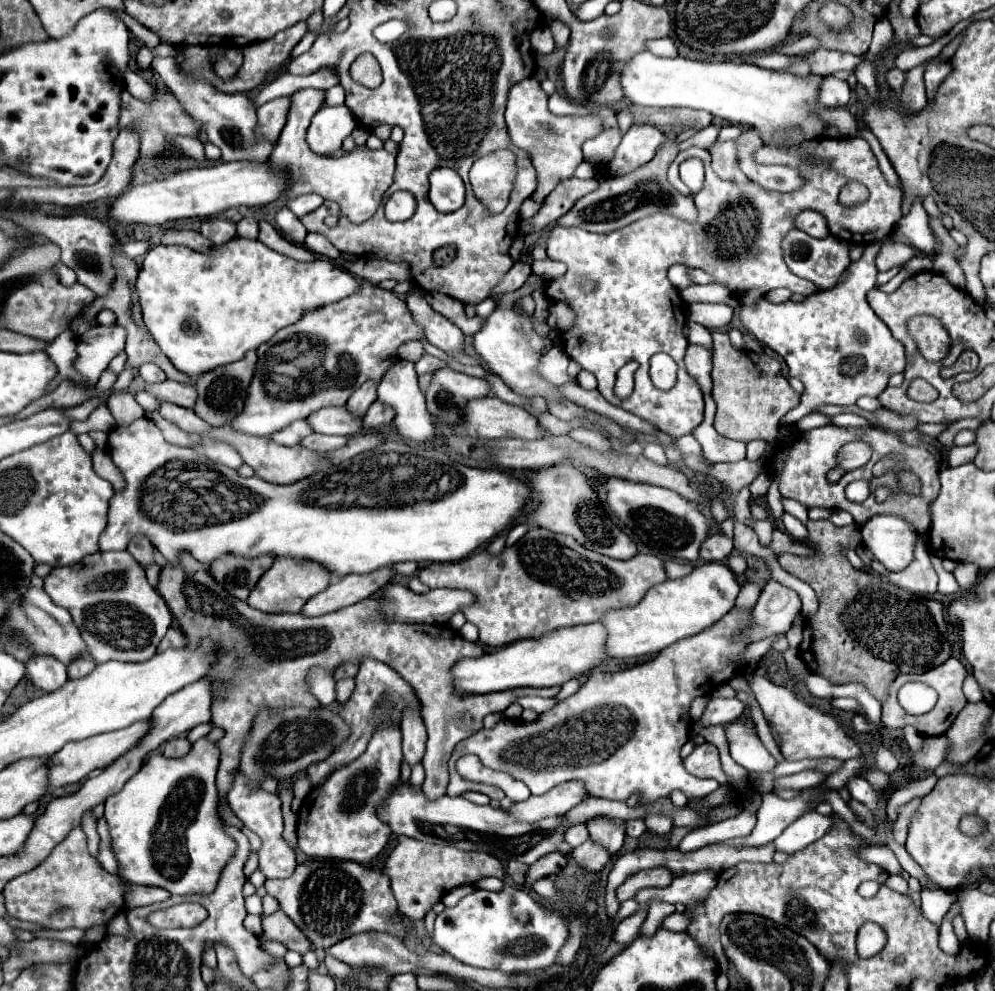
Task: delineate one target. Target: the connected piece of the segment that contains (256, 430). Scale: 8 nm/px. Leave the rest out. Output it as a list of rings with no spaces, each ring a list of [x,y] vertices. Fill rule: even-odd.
[[[365,281],[365,289],[341,301],[307,309],[297,323],[277,331],[271,341],[263,343],[257,349],[259,361],[255,377],[251,381],[247,405],[243,407],[243,413],[239,413],[235,421],[231,421],[231,427],[243,433],[269,435],[291,425],[297,419],[305,419],[307,413],[313,413],[315,409],[341,407],[365,381],[379,383],[383,379],[383,375],[397,363],[399,357],[395,357],[395,353],[403,343],[423,337],[425,331],[415,321],[405,301],[401,301],[393,291],[385,291],[379,285]]]

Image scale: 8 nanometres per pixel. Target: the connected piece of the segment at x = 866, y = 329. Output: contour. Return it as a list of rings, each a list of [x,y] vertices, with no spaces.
[[[883,241],[865,245],[863,255],[847,267],[847,277],[829,291],[813,293],[797,303],[787,301],[773,305],[761,299],[755,309],[741,307],[745,329],[781,355],[789,367],[789,375],[797,377],[805,387],[801,405],[791,409],[781,419],[781,425],[797,423],[819,405],[851,407],[863,395],[877,397],[887,387],[887,379],[893,373],[903,373],[903,345],[893,339],[889,327],[873,313],[865,299],[867,291],[875,287],[875,255],[881,243]]]

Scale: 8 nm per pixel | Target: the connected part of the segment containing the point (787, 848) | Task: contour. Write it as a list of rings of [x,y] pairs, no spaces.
[[[805,813],[799,817],[799,821],[791,823],[773,843],[777,851],[783,853],[795,853],[809,843],[815,843],[817,839],[825,837],[833,827],[833,817],[823,817],[819,813]]]

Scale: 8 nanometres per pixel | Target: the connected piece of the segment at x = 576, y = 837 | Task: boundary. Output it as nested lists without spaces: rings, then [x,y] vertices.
[[[585,824],[574,825],[569,828],[564,835],[564,840],[572,847],[579,846],[589,837]]]

